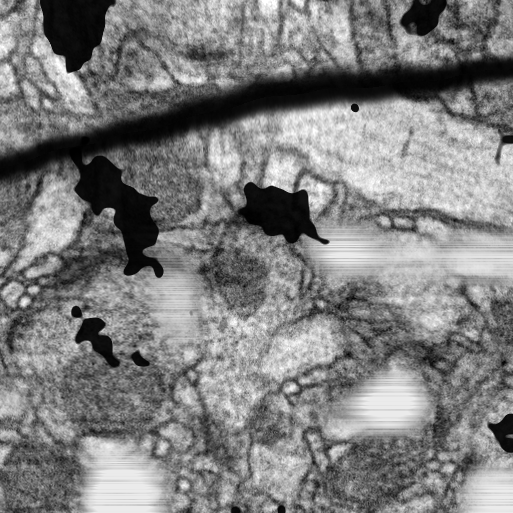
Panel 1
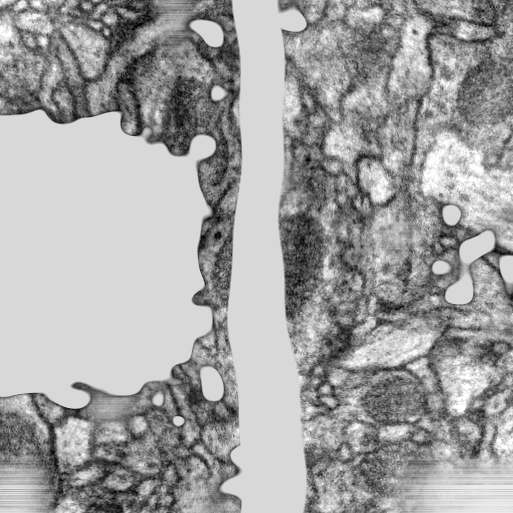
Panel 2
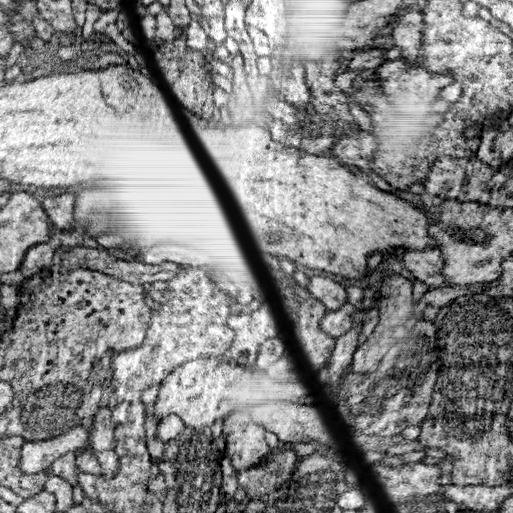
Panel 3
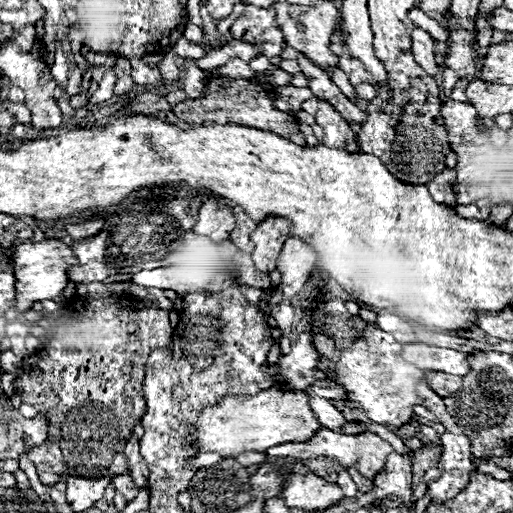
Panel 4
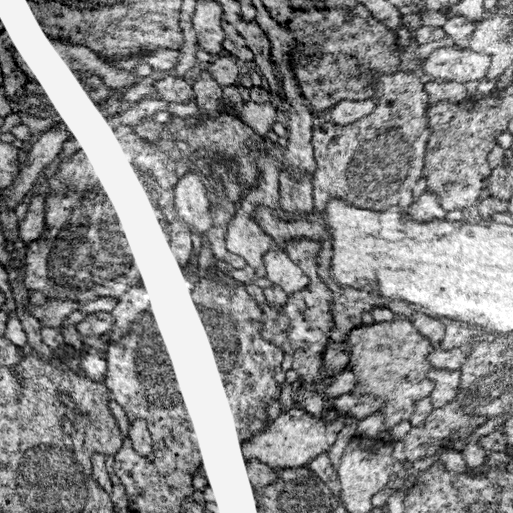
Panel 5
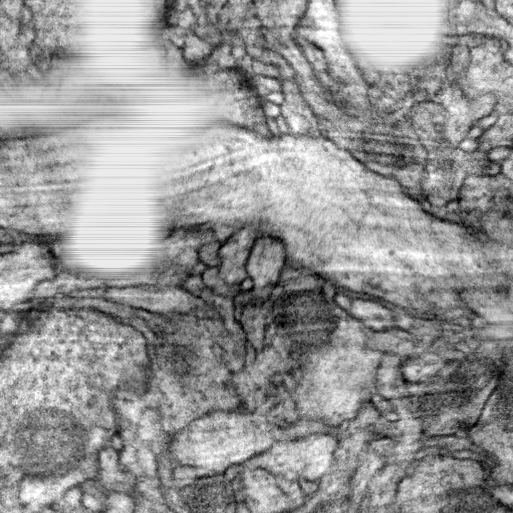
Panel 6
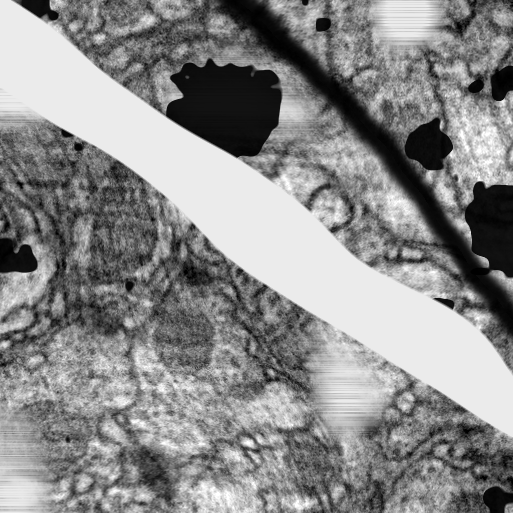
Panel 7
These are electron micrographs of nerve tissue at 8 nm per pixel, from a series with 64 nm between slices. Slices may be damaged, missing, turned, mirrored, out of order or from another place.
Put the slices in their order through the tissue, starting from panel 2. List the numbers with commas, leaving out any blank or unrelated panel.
2, 5, 7, 1, 4, 6, 3

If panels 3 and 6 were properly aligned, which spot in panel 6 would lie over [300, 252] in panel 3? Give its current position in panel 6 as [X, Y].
[346, 273]

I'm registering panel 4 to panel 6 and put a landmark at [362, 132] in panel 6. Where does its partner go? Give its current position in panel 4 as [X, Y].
[395, 140]

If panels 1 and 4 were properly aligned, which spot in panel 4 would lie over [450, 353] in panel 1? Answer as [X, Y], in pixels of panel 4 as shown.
[416, 431]

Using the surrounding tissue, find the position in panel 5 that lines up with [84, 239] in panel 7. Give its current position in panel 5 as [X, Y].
[35, 271]

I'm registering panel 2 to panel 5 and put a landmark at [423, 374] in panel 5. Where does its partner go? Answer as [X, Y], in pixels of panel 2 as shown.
[506, 302]

